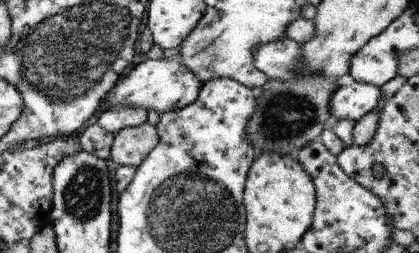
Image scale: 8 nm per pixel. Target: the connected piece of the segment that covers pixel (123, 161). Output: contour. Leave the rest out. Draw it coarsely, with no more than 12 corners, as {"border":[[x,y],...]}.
{"border":[[144,124],[114,135],[109,160],[138,168],[158,143]]}

